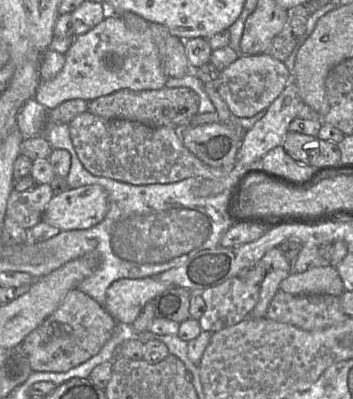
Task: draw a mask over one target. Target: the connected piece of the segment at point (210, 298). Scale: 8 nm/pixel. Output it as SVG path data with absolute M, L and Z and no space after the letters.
M238 276L203 290L200 295L206 305L205 312L199 318L201 329L217 332L224 328L234 326L249 317L259 300L259 286L243 282Z

